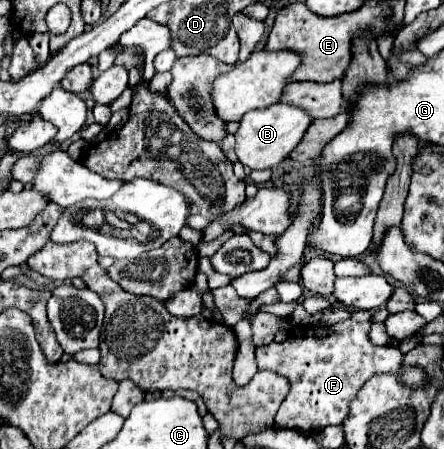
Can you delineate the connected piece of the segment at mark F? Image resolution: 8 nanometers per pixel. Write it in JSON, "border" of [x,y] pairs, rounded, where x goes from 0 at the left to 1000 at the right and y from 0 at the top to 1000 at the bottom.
{"border":[[[795,695],[786,713],[750,722],[750,726],[664,726],[642,762],[615,762],[601,771],[579,775],[579,811],[583,824],[619,824],[637,837],[651,842],[655,869],[646,886],[637,891],[633,909],[619,922],[619,944],[633,953],[673,953],[682,962],[705,962],[745,944],[773,944],[773,931],[782,931],[786,913],[786,891],[809,873],[809,860],[827,851],[827,842],[845,833],[903,833],[903,846],[917,860],[948,860],[957,851],[957,833],[935,824],[935,820],[912,820],[908,815],[908,788],[894,775],[876,771],[845,771],[831,762],[831,739],[836,717],[831,717],[831,695]]]}

